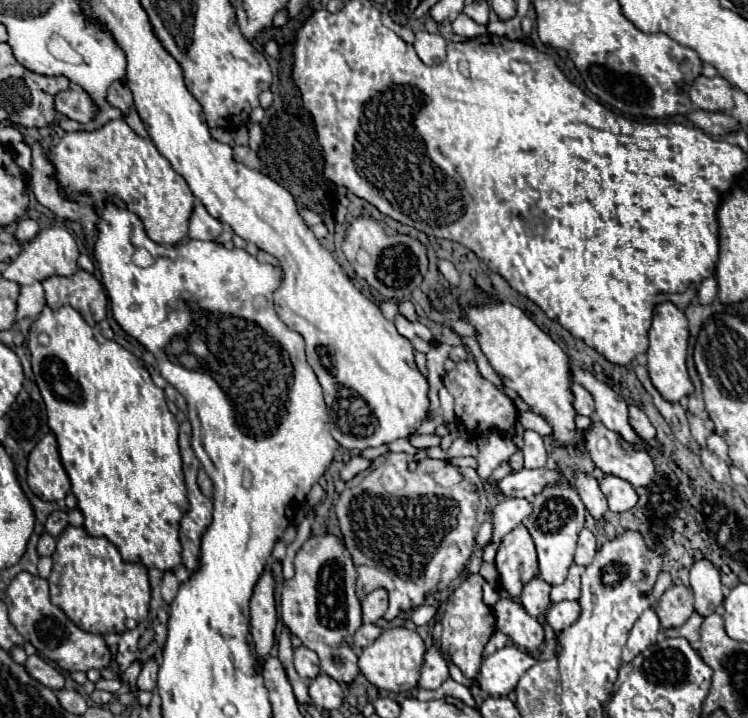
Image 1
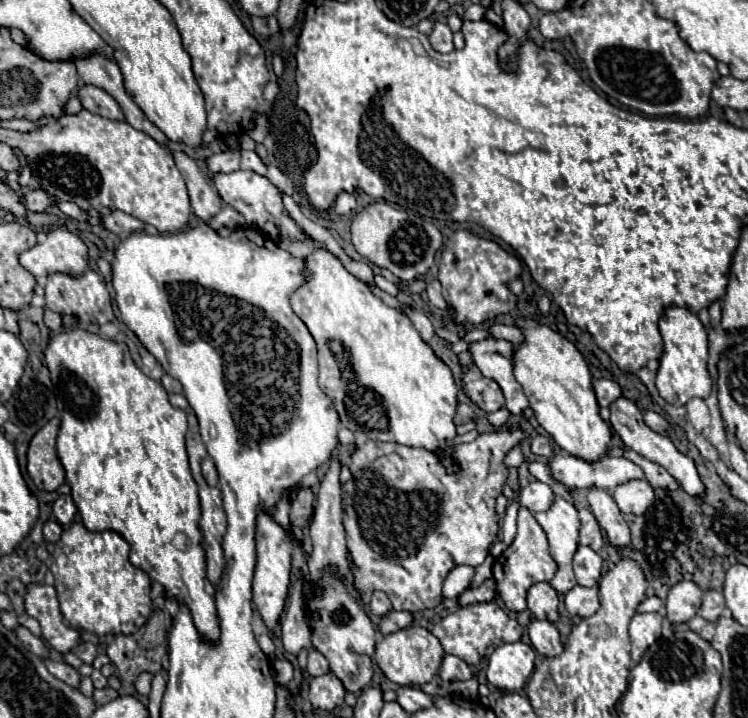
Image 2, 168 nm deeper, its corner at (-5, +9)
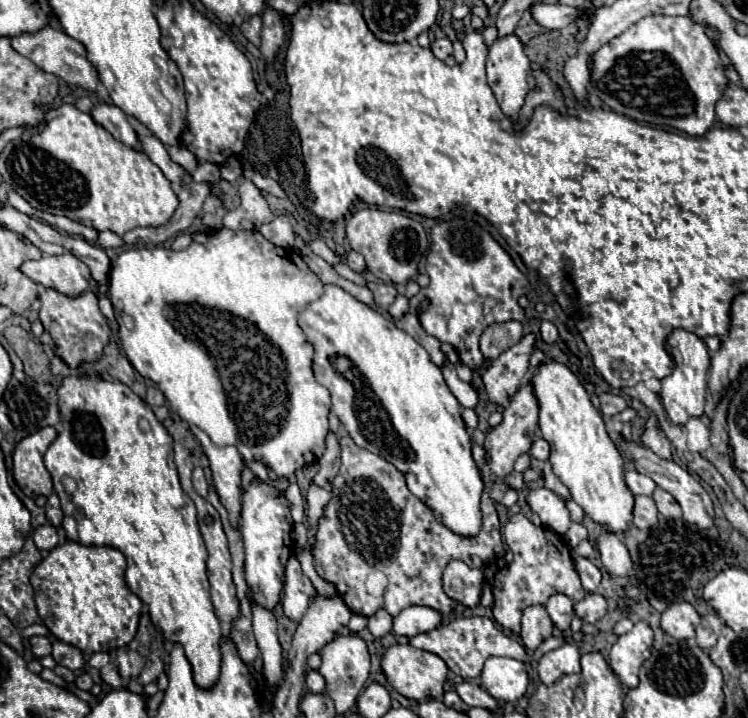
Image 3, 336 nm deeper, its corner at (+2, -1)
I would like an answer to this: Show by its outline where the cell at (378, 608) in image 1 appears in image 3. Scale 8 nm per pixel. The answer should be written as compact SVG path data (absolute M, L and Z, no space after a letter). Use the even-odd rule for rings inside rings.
M378 610L376 614L372 614L368 618L368 630L372 632L372 636L380 638L384 634L388 634L392 630L392 616L386 610Z

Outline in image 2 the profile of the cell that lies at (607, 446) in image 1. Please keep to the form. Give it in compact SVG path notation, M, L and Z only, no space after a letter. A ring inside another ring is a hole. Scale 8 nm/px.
M625 448L625 458L629 458L631 462L635 462L635 464L639 464L639 466L643 468L645 478L647 478L647 482L649 482L653 488L663 488L663 490L677 490L677 488L679 488L677 480L675 480L663 466L645 460L643 456L639 456L637 452L633 452L633 450L629 450L629 448Z

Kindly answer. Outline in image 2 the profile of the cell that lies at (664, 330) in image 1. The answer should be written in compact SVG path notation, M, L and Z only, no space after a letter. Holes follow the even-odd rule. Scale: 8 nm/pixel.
M671 306L661 316L659 330L663 336L665 350L659 360L657 388L659 388L659 394L663 396L663 400L667 400L669 404L685 406L691 398L707 398L711 394L711 376L707 370L709 342L707 342L707 330L701 324L701 320L687 308Z

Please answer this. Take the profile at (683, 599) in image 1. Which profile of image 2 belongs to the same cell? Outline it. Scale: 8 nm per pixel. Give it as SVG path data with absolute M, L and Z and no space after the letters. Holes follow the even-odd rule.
M687 580L677 582L669 590L669 596L665 602L667 620L673 624L689 622L695 616L697 608L701 606L701 598L703 598L703 592L695 582L687 582Z

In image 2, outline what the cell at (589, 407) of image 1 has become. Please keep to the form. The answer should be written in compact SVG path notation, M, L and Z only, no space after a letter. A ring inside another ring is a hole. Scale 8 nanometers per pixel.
M595 380L593 386L595 386L597 402L601 406L611 406L621 396L621 386L613 380Z

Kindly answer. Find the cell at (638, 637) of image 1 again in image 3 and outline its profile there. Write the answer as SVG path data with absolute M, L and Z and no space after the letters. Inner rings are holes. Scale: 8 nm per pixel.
M636 622L634 628L618 636L610 650L610 666L626 688L638 686L638 670L652 652L652 628L648 622Z

